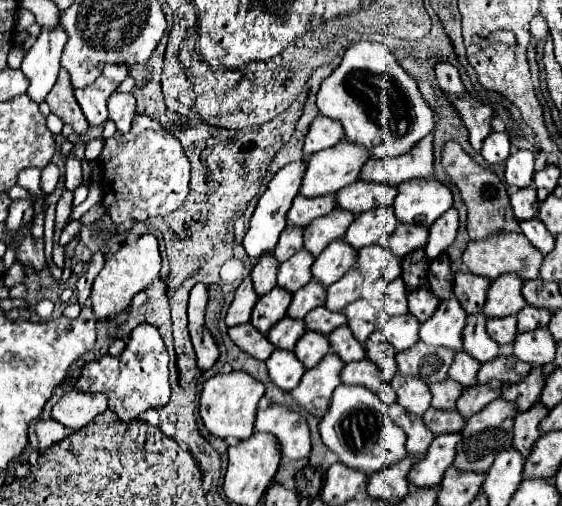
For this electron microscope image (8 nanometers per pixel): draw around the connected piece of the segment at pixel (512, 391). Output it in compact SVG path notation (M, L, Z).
M535 366L521 382L503 384L503 398L509 402L517 402L519 410L529 410L539 400L543 386L545 386L543 366Z

